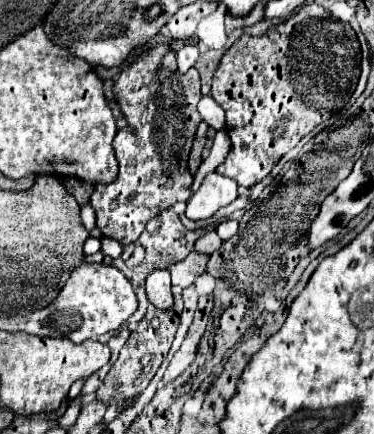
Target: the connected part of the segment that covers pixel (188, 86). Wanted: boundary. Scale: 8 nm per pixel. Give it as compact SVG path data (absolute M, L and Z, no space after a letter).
M156 44L152 50L144 52L136 62L130 64L130 68L126 68L120 74L120 78L116 80L116 86L114 86L114 92L118 94L118 104L120 104L120 108L126 116L126 122L128 122L114 136L114 150L116 150L116 158L120 164L120 172L112 184L96 186L90 202L96 210L96 226L108 238L118 240L122 246L134 244L140 238L140 234L146 228L150 218L154 218L162 210L174 206L176 202L188 202L192 196L192 188L190 188L192 176L190 176L190 172L186 174L186 166L188 166L188 156L190 156L190 148L194 142L194 134L202 120L198 114L198 108L196 108L202 98L200 74L196 68L190 68L186 74L162 70L160 62L162 62L164 54L168 54L168 50L170 50L168 44Z

